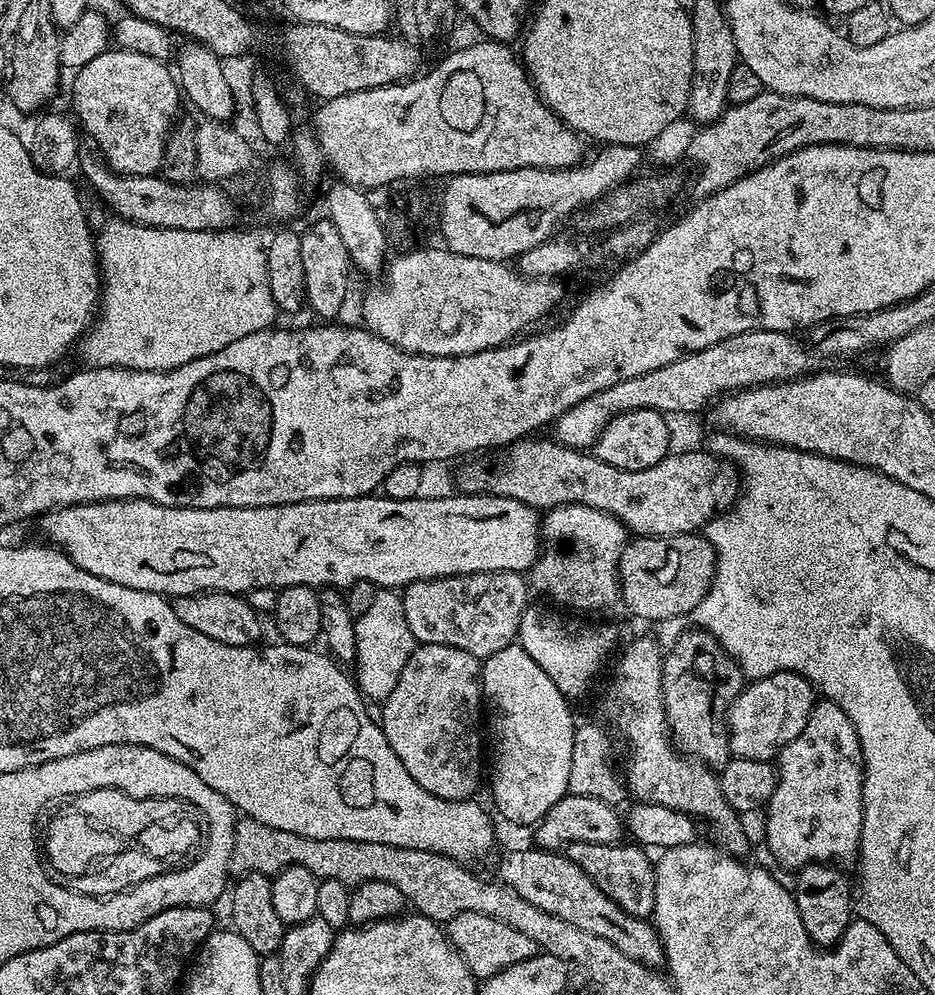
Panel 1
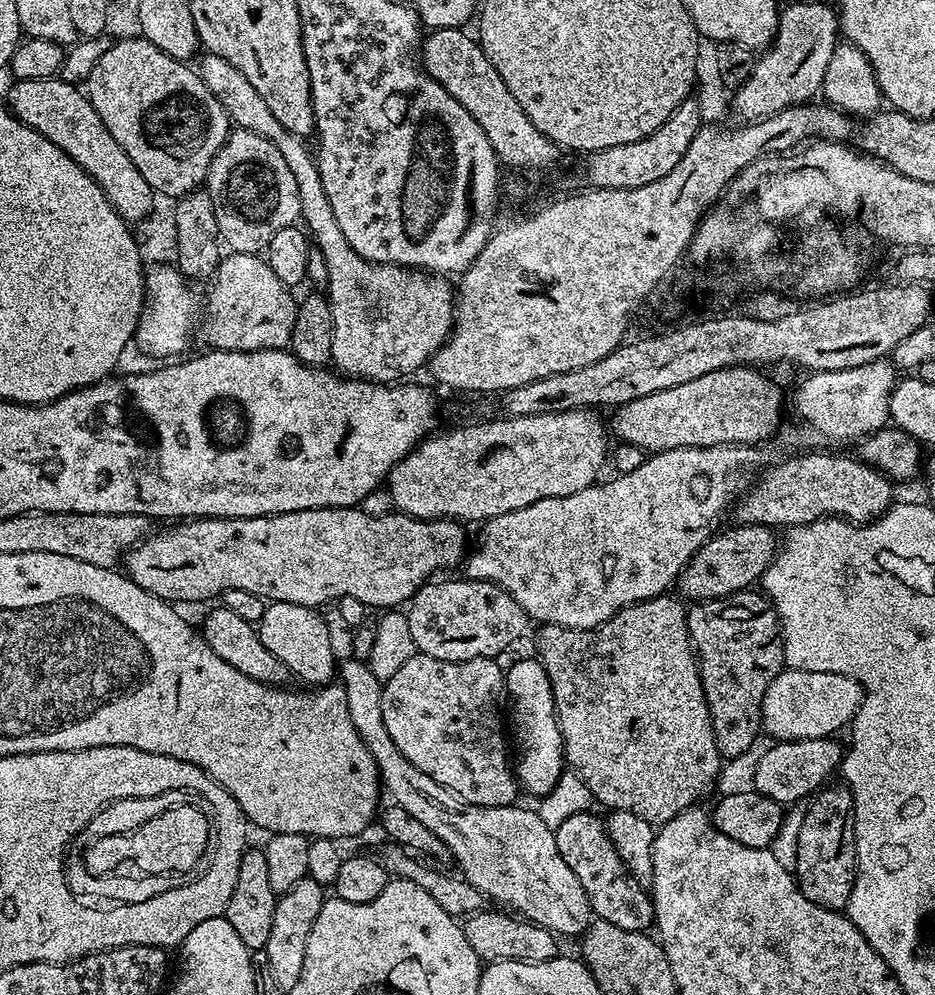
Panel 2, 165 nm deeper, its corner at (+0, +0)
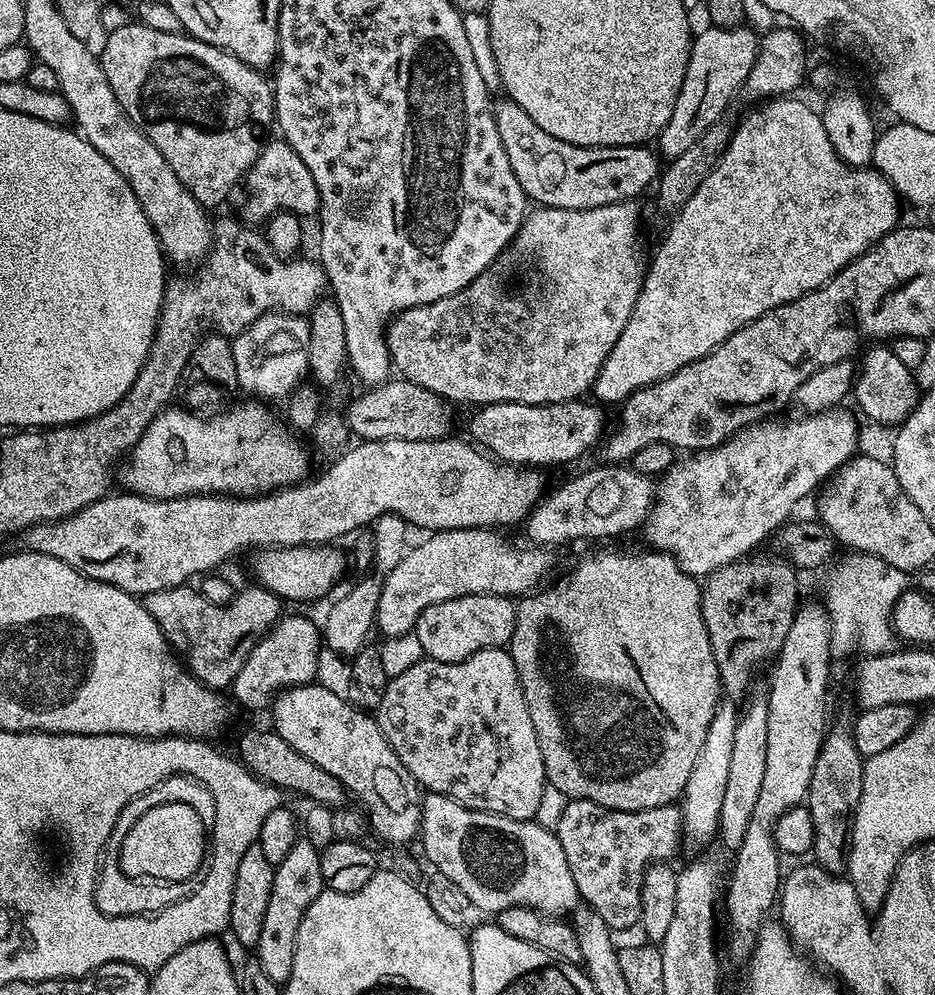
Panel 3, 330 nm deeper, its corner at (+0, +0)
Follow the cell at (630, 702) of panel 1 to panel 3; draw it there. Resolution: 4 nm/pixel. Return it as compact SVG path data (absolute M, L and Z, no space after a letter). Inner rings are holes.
M647 550L648 552L596 552L588 556L572 573L569 574L569 584L559 592L556 588L545 587L543 590L533 591L525 595L516 604L516 626L512 635L510 651L514 658L514 666L520 675L523 693L526 694L526 706L530 706L530 722L534 722L534 734L538 734L538 746L542 750L542 762L544 763L544 779L547 783L562 794L568 800L589 800L598 802L598 806L606 806L610 810L622 810L623 812L641 812L642 810L654 810L658 806L676 804L684 795L686 782L690 782L690 770L694 770L694 762L698 762L698 754L702 750L702 742L706 742L706 730L710 730L710 722L714 718L716 708L722 699L722 685L720 682L720 671L714 658L714 650L710 646L710 634L706 630L706 622L702 618L702 584L697 577L689 576L678 566L678 562L668 552Z

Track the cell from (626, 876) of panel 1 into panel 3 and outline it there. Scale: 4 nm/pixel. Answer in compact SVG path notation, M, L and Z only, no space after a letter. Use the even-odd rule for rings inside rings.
M568 800L565 809L562 812L562 818L554 829L558 842L562 842L562 851L566 854L566 863L570 865L570 874L574 878L574 886L578 886L578 894L581 901L587 904L589 908L593 908L598 914L598 918L602 918L602 922L606 922L606 926L615 930L617 933L624 932L627 928L636 928L642 918L642 882L646 870L657 862L668 862L673 858L676 847L682 844L682 812L676 804L667 804L666 806L658 806L654 810L642 810L641 812L623 812L622 810L610 810L606 806L598 806L598 802L590 802L589 800Z

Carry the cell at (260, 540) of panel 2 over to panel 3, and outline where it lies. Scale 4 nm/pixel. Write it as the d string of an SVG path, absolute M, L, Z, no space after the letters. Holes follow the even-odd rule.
M305 546L303 548L262 548L251 553L255 583L269 588L281 601L320 600L332 588L332 583L344 572L346 556L336 546Z

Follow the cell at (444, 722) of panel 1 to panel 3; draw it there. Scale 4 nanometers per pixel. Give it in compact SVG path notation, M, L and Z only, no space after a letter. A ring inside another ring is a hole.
M507 647L478 650L478 654L470 654L470 658L458 662L438 662L427 658L419 660L414 666L410 666L410 670L402 670L402 674L389 679L382 702L374 709L374 715L386 742L390 742L394 754L398 754L402 766L410 770L410 774L416 779L421 789L449 796L462 806L474 810L502 814L506 818L515 820L535 820L546 785L542 750L538 746L538 734L534 734L534 722L530 722L530 706L526 706L526 694L522 690L520 675L514 666L511 651Z

